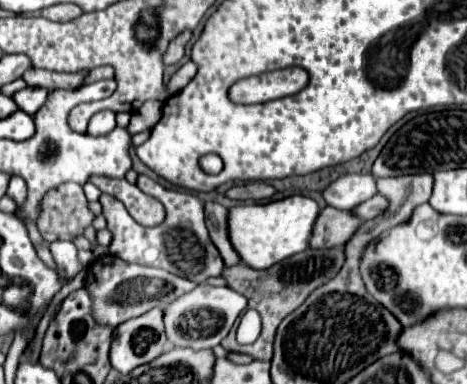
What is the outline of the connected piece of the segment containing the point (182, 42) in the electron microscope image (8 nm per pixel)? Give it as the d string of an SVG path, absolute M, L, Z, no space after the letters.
M187 31L181 33L179 39L173 39L173 43L169 45L169 49L165 53L165 61L173 61L173 63L181 61L183 55L185 55L185 47L187 47L189 39L191 39L191 33L187 33Z

